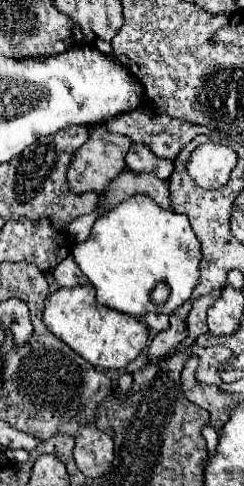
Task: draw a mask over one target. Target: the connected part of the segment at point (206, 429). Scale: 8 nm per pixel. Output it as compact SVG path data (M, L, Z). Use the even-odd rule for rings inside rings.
M207 424L202 429L202 435L206 440L207 451L209 451L208 455L212 455L218 444L218 433L209 424Z

